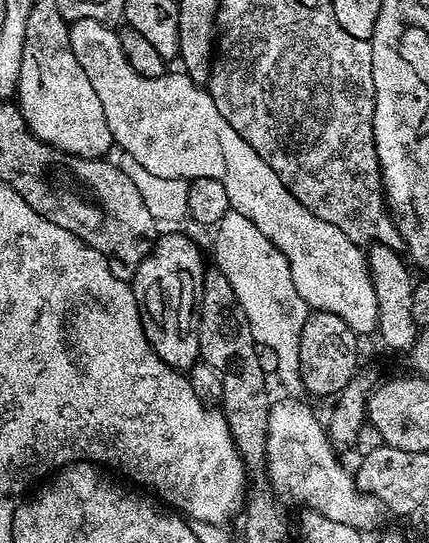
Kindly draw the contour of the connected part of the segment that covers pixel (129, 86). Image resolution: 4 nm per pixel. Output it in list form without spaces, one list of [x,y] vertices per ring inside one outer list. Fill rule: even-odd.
[[[78,19],[71,22],[68,26],[68,34],[70,35],[70,47],[74,51],[74,59],[78,59],[82,71],[86,71],[86,79],[90,79],[90,87],[94,87],[94,95],[98,95],[98,103],[102,103],[102,111],[112,132],[113,142],[119,148],[124,149],[130,155],[134,155],[134,159],[138,159],[138,163],[142,163],[142,167],[146,167],[146,171],[152,172],[153,175],[162,175],[162,179],[209,177],[218,180],[226,189],[231,208],[235,212],[246,215],[246,219],[250,219],[250,223],[254,223],[258,227],[258,231],[262,231],[262,235],[266,235],[266,239],[270,239],[270,243],[274,243],[274,247],[278,247],[278,251],[282,251],[282,255],[288,260],[290,275],[294,279],[294,287],[298,287],[298,295],[302,295],[302,299],[308,305],[309,310],[338,315],[338,319],[346,322],[358,335],[364,335],[364,333],[373,332],[376,329],[377,296],[368,274],[368,259],[365,250],[354,244],[346,235],[342,235],[342,231],[338,231],[338,227],[334,227],[334,223],[326,223],[322,219],[318,219],[318,215],[314,215],[306,207],[302,207],[302,203],[298,203],[298,199],[294,199],[294,195],[290,195],[290,191],[282,183],[282,179],[278,179],[278,175],[274,175],[270,163],[266,163],[266,159],[262,159],[262,155],[258,155],[258,151],[254,151],[254,147],[250,147],[250,143],[246,143],[246,139],[242,139],[242,135],[238,135],[238,131],[234,131],[234,127],[230,127],[230,123],[226,123],[222,111],[218,111],[212,94],[208,92],[207,88],[201,87],[197,82],[189,79],[187,73],[183,71],[177,71],[177,73],[168,71],[165,72],[163,77],[138,75],[134,71],[134,67],[130,67],[130,63],[126,63],[126,55],[122,55],[119,32],[115,28],[98,23],[94,19]]]

